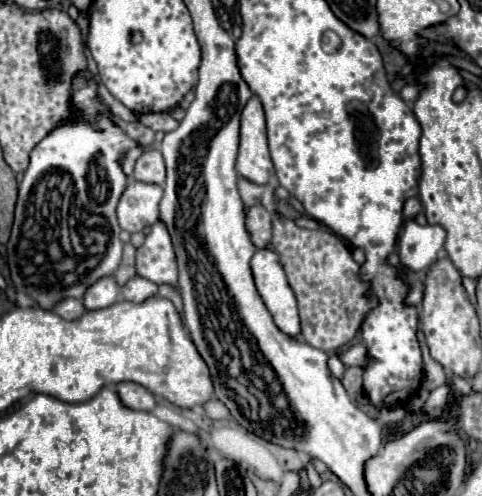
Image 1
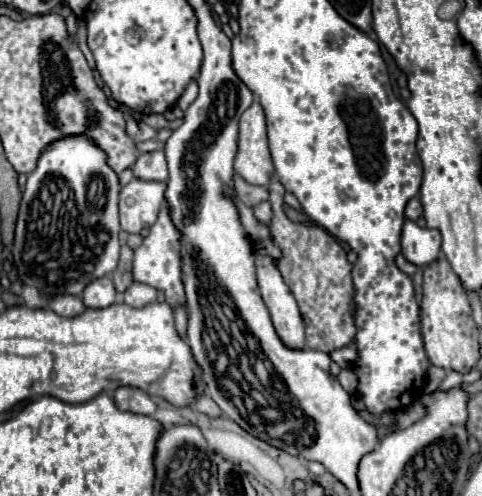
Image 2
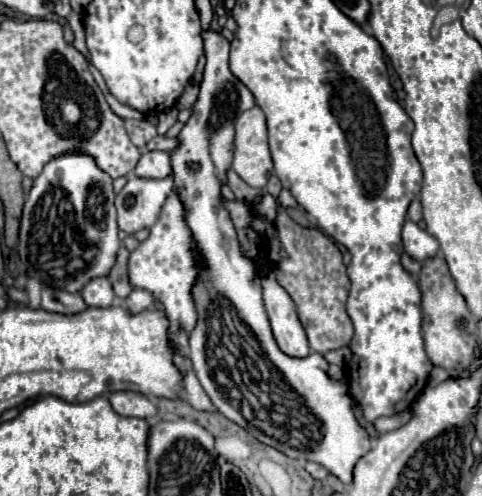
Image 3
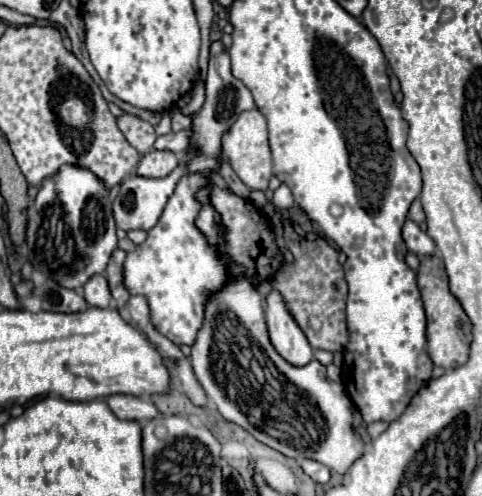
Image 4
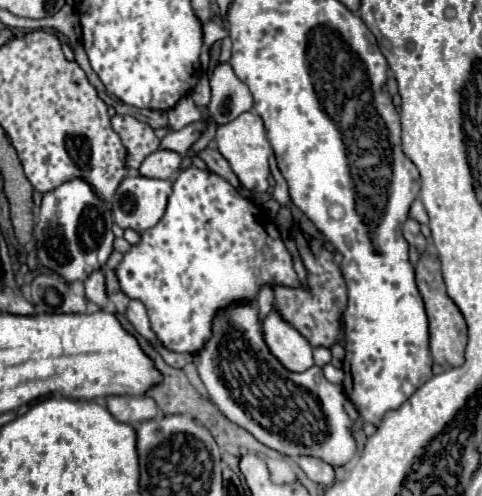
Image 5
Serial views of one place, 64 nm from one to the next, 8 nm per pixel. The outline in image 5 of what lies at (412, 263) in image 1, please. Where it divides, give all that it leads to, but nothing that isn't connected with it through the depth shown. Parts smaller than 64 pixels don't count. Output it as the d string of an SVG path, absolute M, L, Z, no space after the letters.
M408 218L402 226L402 232L404 232L404 238L408 240L408 244L414 244L418 250L422 250L426 246L426 238L422 236L420 232L420 224L412 218Z

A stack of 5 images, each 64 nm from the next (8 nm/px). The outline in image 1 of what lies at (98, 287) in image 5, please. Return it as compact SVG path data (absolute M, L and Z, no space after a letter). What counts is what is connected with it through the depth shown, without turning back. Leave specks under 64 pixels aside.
M112 276L100 278L84 294L84 306L86 306L86 310L108 308L116 300L118 300L118 284L116 284L116 280Z

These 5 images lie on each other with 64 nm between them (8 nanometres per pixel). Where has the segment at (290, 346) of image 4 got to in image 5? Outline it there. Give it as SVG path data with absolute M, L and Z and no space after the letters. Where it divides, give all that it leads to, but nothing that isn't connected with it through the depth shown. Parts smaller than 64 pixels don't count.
M276 310L266 316L262 334L272 356L276 356L290 372L306 372L314 366L312 346L308 344L308 340L304 340L300 332L284 322Z

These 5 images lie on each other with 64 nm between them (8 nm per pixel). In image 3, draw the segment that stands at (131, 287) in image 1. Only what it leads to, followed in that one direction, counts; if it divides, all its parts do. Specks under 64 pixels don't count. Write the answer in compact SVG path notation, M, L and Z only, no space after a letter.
M134 288L134 290L130 292L130 296L124 300L124 306L126 306L132 314L140 314L140 312L144 312L146 308L150 308L152 304L154 304L154 300L152 300L150 292L140 290L140 288Z

